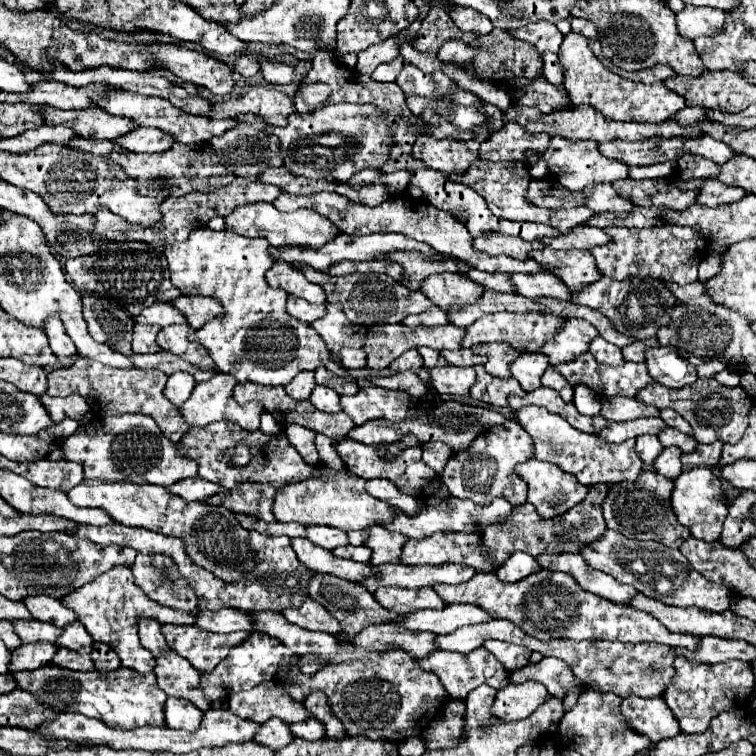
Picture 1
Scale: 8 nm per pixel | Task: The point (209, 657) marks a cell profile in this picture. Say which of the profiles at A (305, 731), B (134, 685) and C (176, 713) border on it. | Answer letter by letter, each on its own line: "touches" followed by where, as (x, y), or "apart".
A: apart
B: apart
C: apart

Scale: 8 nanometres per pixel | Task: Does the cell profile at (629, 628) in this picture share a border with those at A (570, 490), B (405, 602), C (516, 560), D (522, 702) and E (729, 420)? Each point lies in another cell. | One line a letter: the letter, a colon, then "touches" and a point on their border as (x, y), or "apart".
A: apart
B: touches (439, 596)
C: touches (518, 580)
D: apart
E: apart

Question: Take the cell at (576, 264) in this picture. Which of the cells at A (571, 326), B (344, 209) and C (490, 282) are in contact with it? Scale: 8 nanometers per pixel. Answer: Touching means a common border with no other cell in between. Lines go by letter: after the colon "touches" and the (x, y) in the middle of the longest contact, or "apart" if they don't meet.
A: apart
B: touches (538, 262)
C: apart

